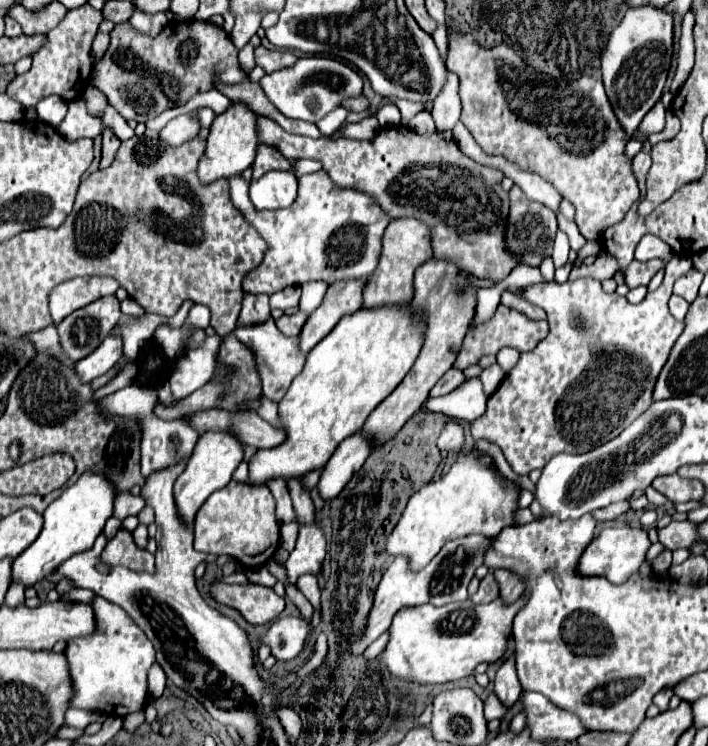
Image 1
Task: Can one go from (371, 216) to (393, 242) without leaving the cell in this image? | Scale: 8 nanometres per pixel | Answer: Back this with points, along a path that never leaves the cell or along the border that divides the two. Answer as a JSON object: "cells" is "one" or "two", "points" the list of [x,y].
{"cells":"two","points":[[367,279],[371,277],[373,271],[377,268],[381,254],[381,239],[383,239],[384,232],[391,219]]}

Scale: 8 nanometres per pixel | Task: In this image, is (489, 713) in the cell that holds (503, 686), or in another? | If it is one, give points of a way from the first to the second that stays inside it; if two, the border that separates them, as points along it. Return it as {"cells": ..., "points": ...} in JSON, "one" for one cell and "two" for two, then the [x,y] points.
{"cells":"two","points":[[493,693],[496,693],[496,696],[500,699],[500,702],[502,702],[502,704],[504,704],[504,706],[511,711]]}

